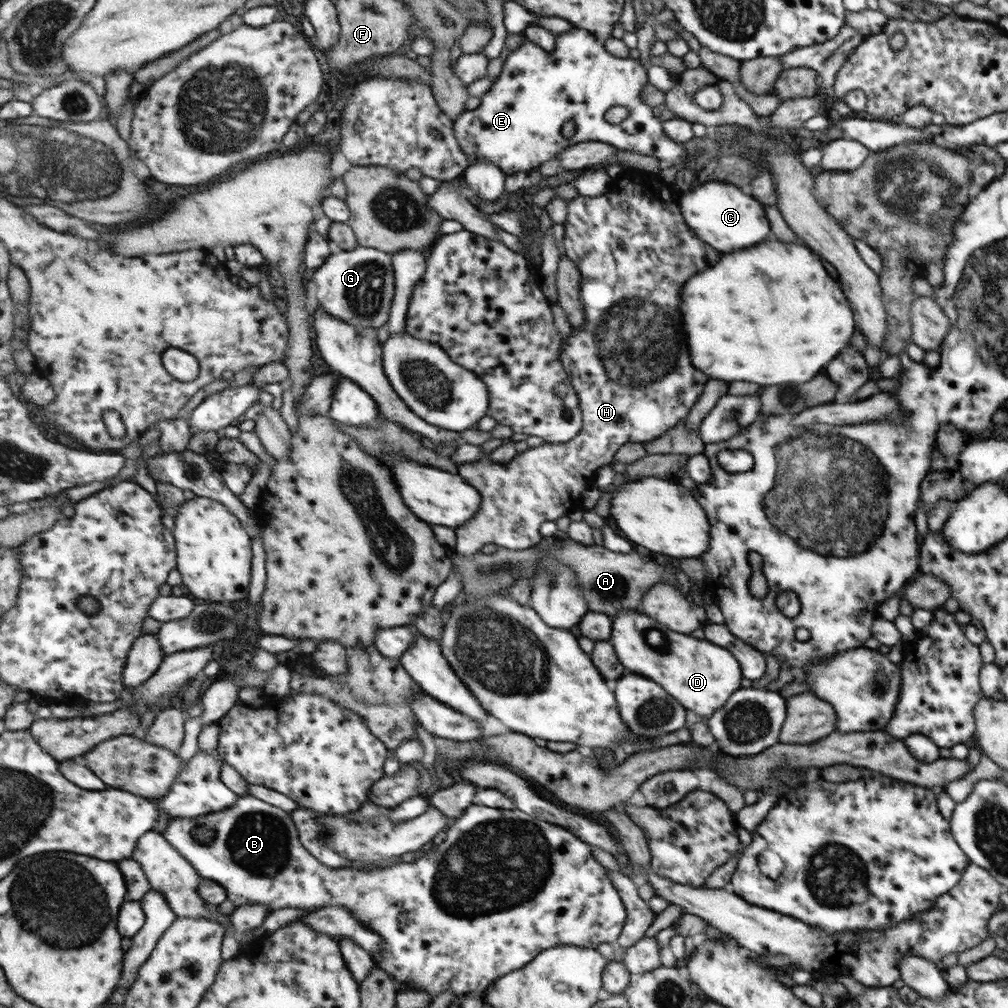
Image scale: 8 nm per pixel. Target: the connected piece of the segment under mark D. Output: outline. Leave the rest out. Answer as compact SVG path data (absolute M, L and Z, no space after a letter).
M621 610L619 616L614 616L611 620L611 634L607 642L614 648L626 673L655 681L655 684L683 708L691 710L697 716L709 718L715 711L719 711L740 687L740 664L726 648L669 630L666 625L659 624L639 611Z

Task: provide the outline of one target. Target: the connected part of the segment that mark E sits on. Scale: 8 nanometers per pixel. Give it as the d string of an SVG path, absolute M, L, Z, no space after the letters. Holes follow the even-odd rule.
M571 26L571 28L570 31L556 36L557 46L552 53L547 52L547 50L541 48L538 44L526 39L522 46L506 57L503 72L498 76L497 80L494 81L490 89L480 98L482 101L479 106L476 109L465 111L454 121L455 134L458 137L459 144L462 145L463 152L465 152L469 158L469 165L475 165L475 163L487 159L487 161L491 161L491 163L495 163L495 165L501 168L507 176L509 176L509 174L517 174L517 172L527 173L530 170L537 169L545 162L558 159L559 156L562 155L562 152L566 151L566 148L569 148L571 145L577 143L599 142L610 144L615 149L627 155L629 152L634 152L639 154L639 156L653 156L653 158L657 158L662 164L676 166L678 168L684 167L681 165L681 163L685 163L685 149L683 149L682 143L676 143L667 135L663 136L661 124L655 120L651 108L649 108L649 105L645 106L643 100L639 100L639 92L642 92L642 88L645 87L643 84L648 82L648 78L645 78L645 70L639 66L637 59L611 56L610 53L606 51L605 46L603 46L599 40L596 40L595 36L591 35L590 32L583 29L577 29L575 26ZM617 104L627 109L627 116L619 122L619 124L609 124L609 122L603 120L603 112ZM569 120L573 120L574 133L570 138L565 138L565 136L563 136L563 126L565 126Z

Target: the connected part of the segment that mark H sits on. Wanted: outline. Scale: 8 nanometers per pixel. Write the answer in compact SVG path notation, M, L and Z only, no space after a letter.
M657 175L610 180L607 189L596 197L577 196L567 201L563 255L571 259L580 274L578 293L584 323L581 328L572 327L571 334L563 338L562 362L571 375L571 384L575 384L575 392L579 392L583 430L569 442L545 442L525 452L518 452L507 464L498 464L491 458L483 457L459 466L458 474L479 489L483 500L482 510L475 518L456 529L454 551L464 557L478 555L485 544L497 544L511 550L537 546L542 537L539 532L541 524L555 522L567 512L581 509L582 493L594 485L596 470L612 461L615 451L622 444L646 443L665 435L689 414L697 403L703 384L707 382L707 376L695 370L689 362L681 310L675 308L679 306L683 282L713 266L721 254L687 226L677 200Z

